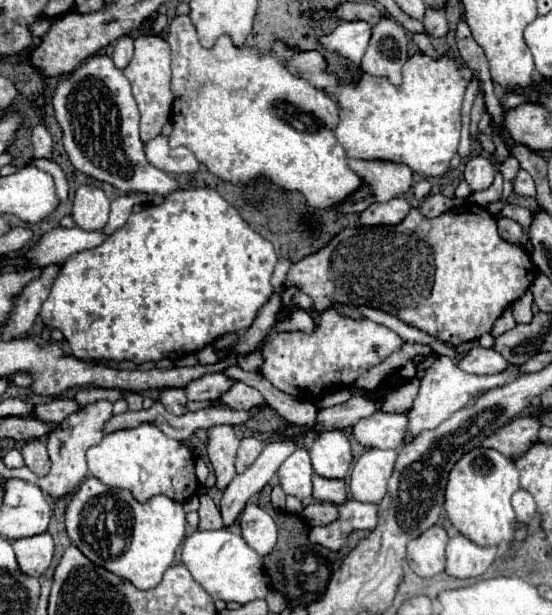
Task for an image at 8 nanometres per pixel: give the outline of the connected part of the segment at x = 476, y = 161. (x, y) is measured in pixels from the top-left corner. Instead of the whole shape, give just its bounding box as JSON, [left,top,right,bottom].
[464,157,494,191]

